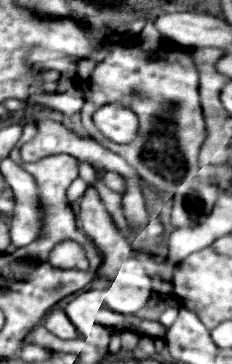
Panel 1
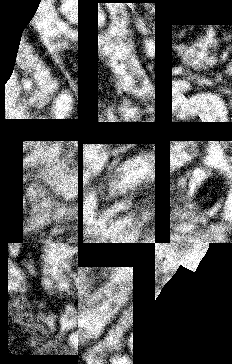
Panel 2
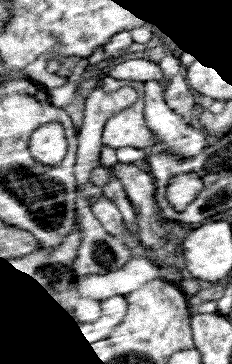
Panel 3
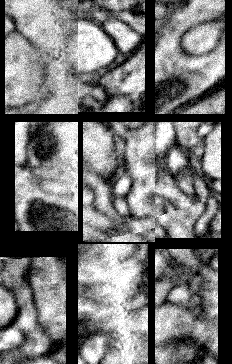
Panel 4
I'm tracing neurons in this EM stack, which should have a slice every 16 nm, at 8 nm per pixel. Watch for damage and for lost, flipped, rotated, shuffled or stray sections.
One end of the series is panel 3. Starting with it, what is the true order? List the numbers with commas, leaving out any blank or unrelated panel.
3, 1, 2, 4

